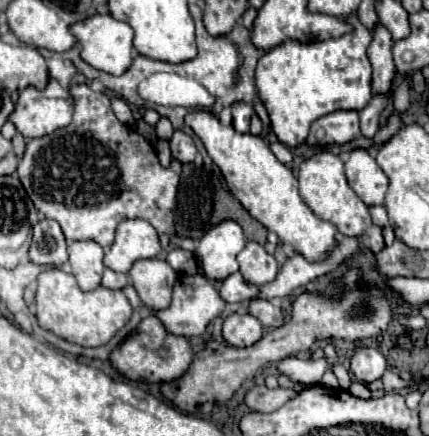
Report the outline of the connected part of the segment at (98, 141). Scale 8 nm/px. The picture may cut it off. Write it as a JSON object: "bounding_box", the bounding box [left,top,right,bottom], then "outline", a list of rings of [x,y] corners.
{"bounding_box":[18,85,180,247],"outline":[[[72,85],[70,95],[74,99],[74,121],[46,137],[32,139],[26,145],[24,157],[18,165],[18,177],[32,199],[34,207],[62,225],[66,241],[92,239],[102,247],[110,247],[114,241],[114,229],[124,219],[146,219],[154,225],[158,235],[174,233],[174,205],[180,183],[178,161],[172,161],[168,169],[160,167],[152,145],[136,133],[132,127],[120,123],[110,107],[106,93],[96,93],[88,85]]]}

